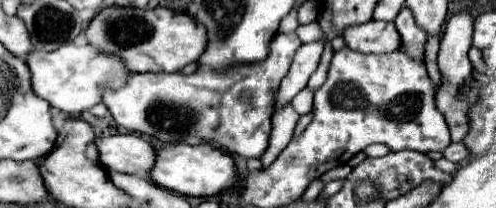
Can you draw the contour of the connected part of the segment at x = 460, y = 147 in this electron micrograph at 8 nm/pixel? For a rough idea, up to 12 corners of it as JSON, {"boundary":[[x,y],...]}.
{"boundary":[[451,143],[443,157],[459,163],[467,157],[463,143]]}

